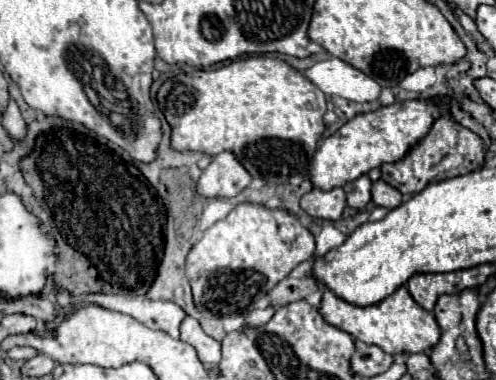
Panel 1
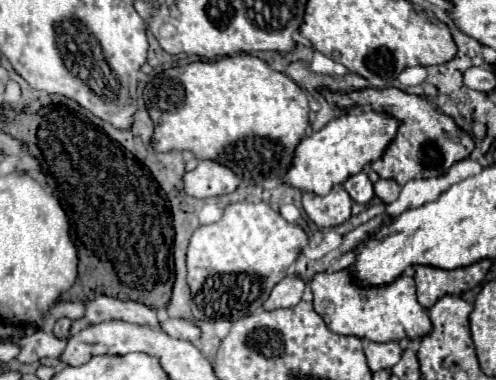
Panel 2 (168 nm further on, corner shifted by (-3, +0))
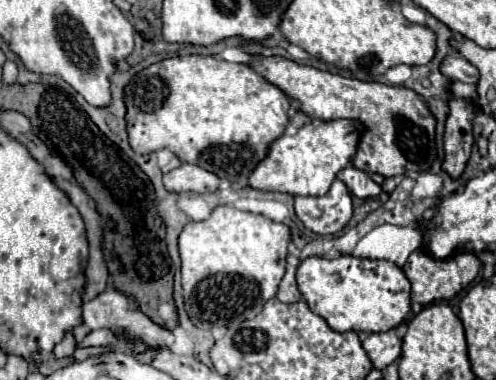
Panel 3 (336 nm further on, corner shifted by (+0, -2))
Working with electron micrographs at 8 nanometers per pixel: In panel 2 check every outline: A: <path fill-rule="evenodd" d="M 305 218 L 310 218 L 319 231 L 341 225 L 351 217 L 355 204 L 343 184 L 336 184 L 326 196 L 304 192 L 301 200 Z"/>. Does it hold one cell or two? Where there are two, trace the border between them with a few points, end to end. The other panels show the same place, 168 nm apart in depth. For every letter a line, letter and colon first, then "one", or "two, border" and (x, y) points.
A: one

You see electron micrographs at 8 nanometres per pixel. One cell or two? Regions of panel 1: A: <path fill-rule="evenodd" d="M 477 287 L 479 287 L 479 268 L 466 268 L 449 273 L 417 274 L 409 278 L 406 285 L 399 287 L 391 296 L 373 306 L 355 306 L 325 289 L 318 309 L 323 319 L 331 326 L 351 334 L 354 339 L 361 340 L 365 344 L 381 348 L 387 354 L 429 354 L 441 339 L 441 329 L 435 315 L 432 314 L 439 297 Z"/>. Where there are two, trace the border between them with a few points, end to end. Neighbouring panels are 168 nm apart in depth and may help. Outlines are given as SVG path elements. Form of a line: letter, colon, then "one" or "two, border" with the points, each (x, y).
A: two, border (406, 284), (409, 294), (431, 313)

